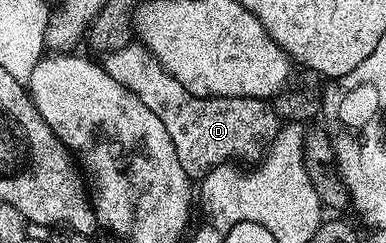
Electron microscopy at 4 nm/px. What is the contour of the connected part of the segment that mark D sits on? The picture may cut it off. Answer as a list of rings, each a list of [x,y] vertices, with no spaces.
[[[129,41],[124,48],[105,54],[102,68],[118,85],[126,88],[134,97],[138,97],[138,101],[142,101],[142,105],[146,105],[146,109],[150,109],[150,113],[158,117],[158,121],[162,121],[166,133],[170,133],[170,141],[174,145],[178,161],[189,177],[203,177],[215,167],[225,166],[229,161],[240,161],[236,159],[242,158],[243,155],[253,161],[259,160],[282,126],[281,118],[265,100],[242,97],[209,99],[207,95],[191,95],[185,87],[178,85],[178,81],[174,81],[174,77],[166,73],[166,69],[162,69],[160,62],[143,45],[136,41]]]

